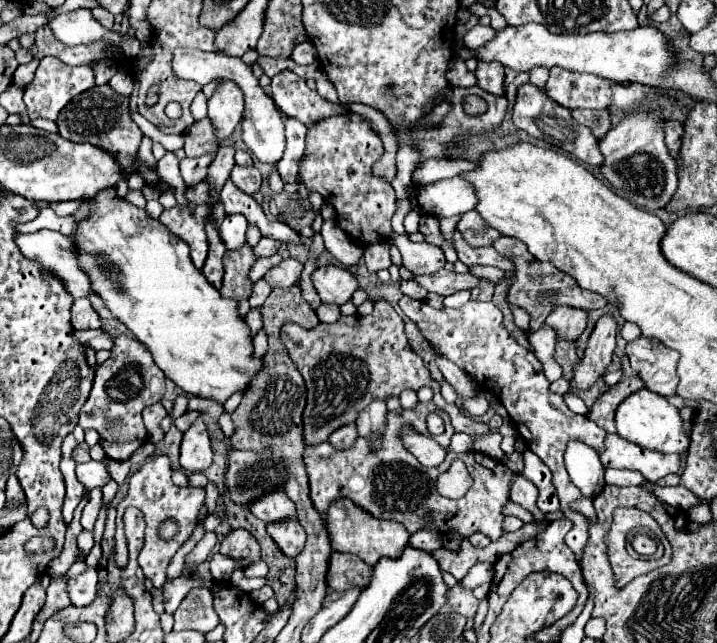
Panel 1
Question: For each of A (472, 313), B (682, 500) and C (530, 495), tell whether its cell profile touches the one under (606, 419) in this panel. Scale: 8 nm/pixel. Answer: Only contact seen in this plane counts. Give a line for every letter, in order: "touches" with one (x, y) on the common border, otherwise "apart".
A: touches (597, 424)
B: apart
C: apart

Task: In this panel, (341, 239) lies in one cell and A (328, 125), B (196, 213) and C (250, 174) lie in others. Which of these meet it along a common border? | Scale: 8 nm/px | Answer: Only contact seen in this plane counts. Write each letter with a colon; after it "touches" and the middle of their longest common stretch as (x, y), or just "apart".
A: touches (347, 234)
B: apart
C: apart

